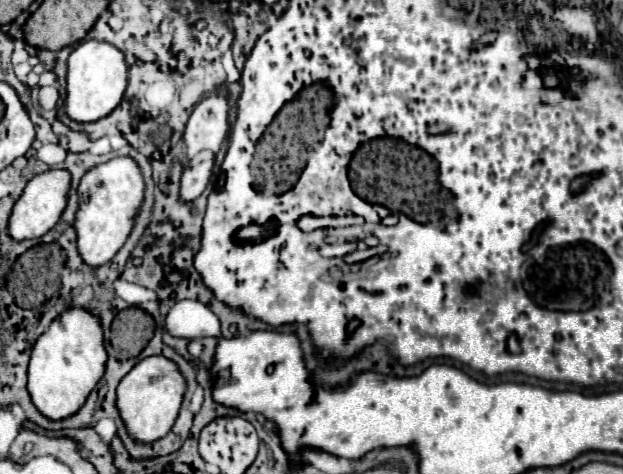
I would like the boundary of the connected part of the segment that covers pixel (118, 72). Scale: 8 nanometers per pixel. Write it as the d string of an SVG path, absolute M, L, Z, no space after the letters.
M86 40L74 46L66 70L66 102L64 110L74 122L96 122L108 116L124 98L128 86L128 66L124 54L106 42Z

